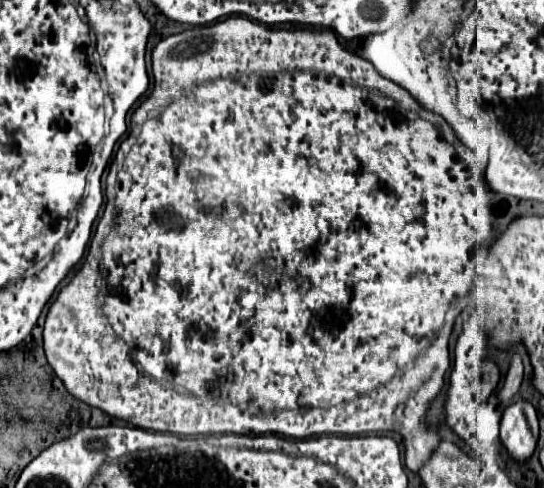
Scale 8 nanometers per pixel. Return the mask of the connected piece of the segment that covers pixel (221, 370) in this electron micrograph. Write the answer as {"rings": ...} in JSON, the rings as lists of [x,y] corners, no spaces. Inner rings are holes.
{"rings":[[[234,16],[234,18],[226,18],[222,22],[216,22],[212,26],[196,26],[196,28],[184,30],[180,34],[174,34],[174,36],[158,42],[156,48],[152,50],[152,73],[154,80],[156,80],[156,88],[152,90],[146,101],[134,112],[131,118],[132,125],[144,125],[142,132],[137,137],[136,144],[132,146],[130,151],[126,152],[126,158],[117,158],[115,155],[110,164],[109,174],[117,175],[117,185],[114,184],[116,196],[112,200],[112,206],[115,206],[112,230],[108,232],[108,238],[102,240],[102,236],[96,236],[92,240],[92,248],[90,248],[86,262],[74,274],[74,278],[58,292],[54,304],[48,310],[46,324],[44,324],[44,350],[46,350],[48,364],[54,368],[56,376],[64,382],[64,386],[68,388],[70,394],[74,394],[76,398],[80,398],[82,402],[86,402],[90,406],[100,408],[102,412],[106,412],[114,418],[126,420],[126,422],[130,422],[138,428],[144,428],[144,430],[170,432],[170,434],[180,434],[180,436],[198,436],[198,434],[260,436],[260,434],[272,432],[272,434],[280,434],[280,436],[288,436],[288,438],[310,438],[310,436],[320,436],[320,434],[352,436],[352,434],[368,434],[368,432],[398,432],[404,438],[404,446],[406,446],[406,466],[412,472],[418,472],[420,462],[424,462],[424,456],[432,454],[432,450],[440,444],[438,432],[430,427],[428,422],[425,422],[425,418],[428,414],[428,408],[430,408],[430,402],[444,388],[444,374],[450,366],[448,344],[444,344],[444,342],[450,338],[452,324],[450,322],[444,324],[444,316],[446,316],[448,308],[452,306],[452,302],[456,302],[456,210],[464,210],[464,198],[468,198],[468,194],[476,194],[476,190],[480,190],[480,194],[484,194],[484,186],[488,186],[488,184],[476,182],[476,178],[472,178],[472,170],[466,166],[464,160],[460,160],[454,146],[450,146],[440,136],[440,132],[434,124],[430,124],[428,120],[422,120],[418,114],[414,114],[410,110],[400,108],[398,106],[400,102],[398,100],[394,102],[394,98],[392,98],[390,80],[380,76],[368,60],[344,50],[332,32],[274,30],[274,28],[264,26],[264,24],[252,22],[250,18]],[[96,284],[99,288],[103,285],[108,288],[106,293],[101,292],[100,294],[100,297],[104,297],[102,304],[98,304]],[[440,332],[446,332],[446,334],[442,334],[446,338],[444,338],[444,342],[436,344]]]}

